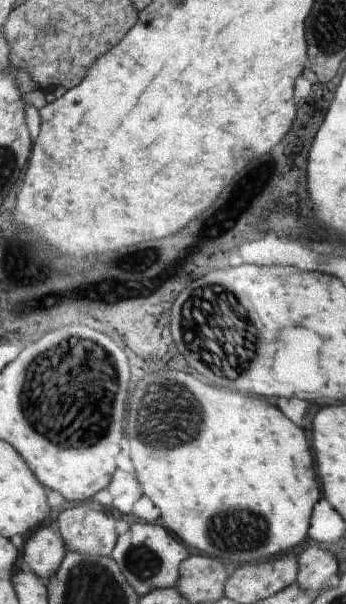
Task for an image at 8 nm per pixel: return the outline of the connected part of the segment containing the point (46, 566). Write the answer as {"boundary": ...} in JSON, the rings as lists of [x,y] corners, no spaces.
{"boundary":[[[45,525],[35,529],[26,542],[23,558],[31,573],[47,582],[57,573],[66,552],[61,536]]]}

